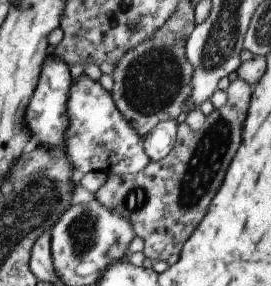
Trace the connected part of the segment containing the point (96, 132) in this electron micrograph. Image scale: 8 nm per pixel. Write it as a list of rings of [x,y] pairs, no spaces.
[[[86,74],[72,78],[68,94],[68,118],[70,126],[66,130],[63,146],[71,164],[81,176],[88,172],[105,172],[107,175],[118,176],[138,174],[150,164],[151,160],[144,150],[145,138],[119,113],[111,92]]]

